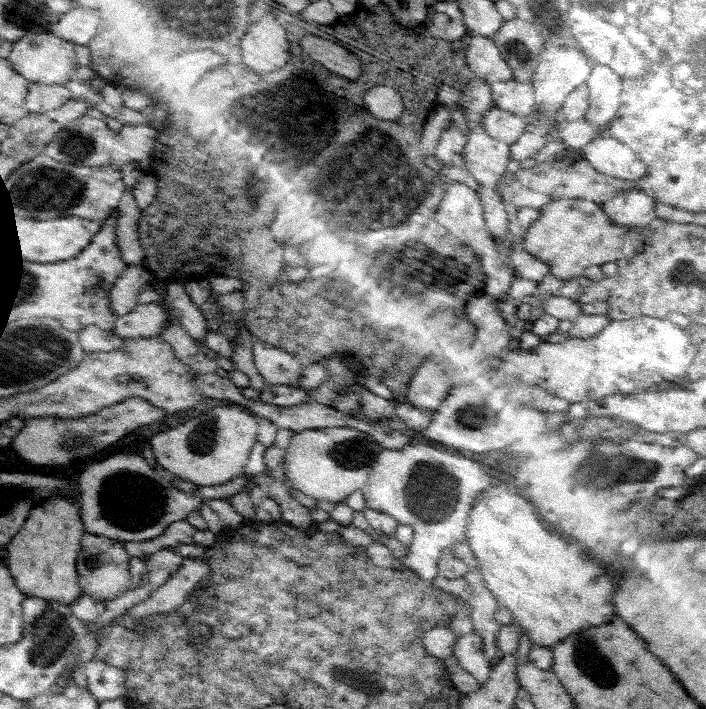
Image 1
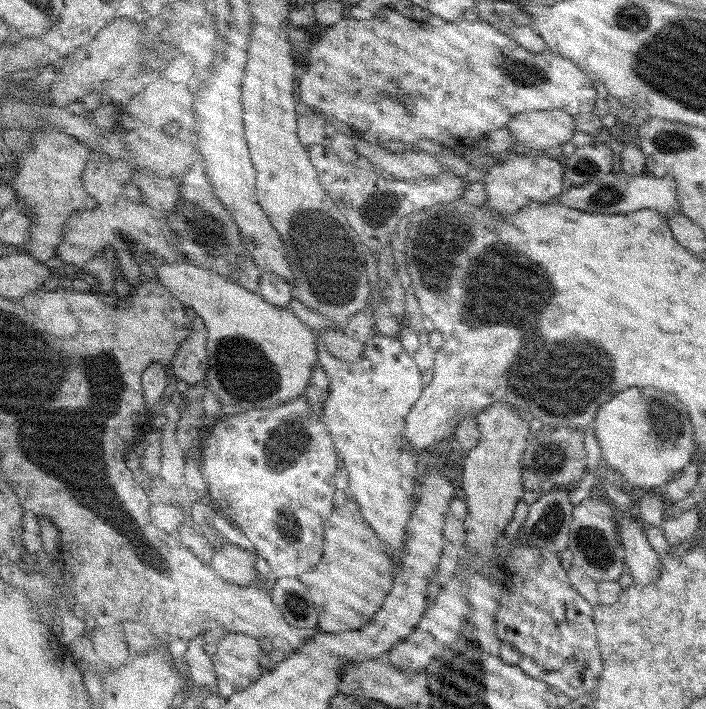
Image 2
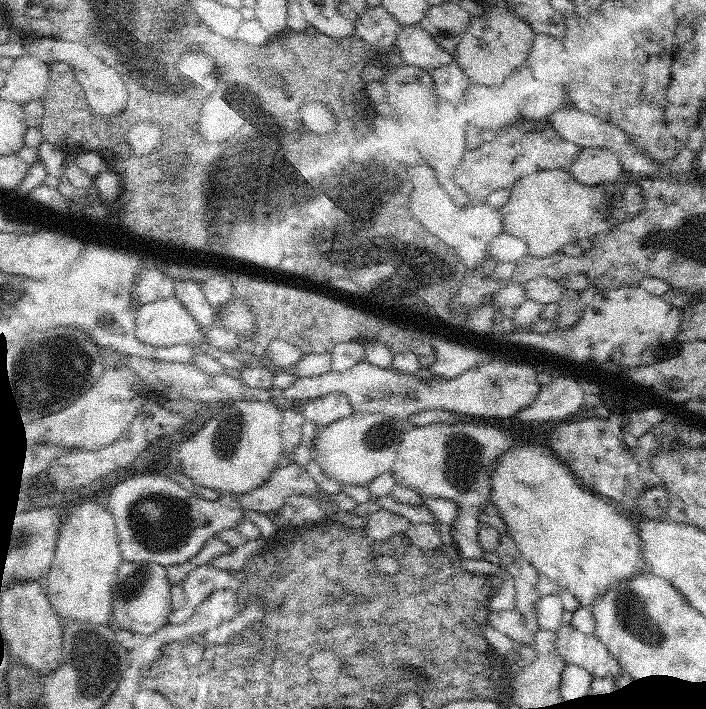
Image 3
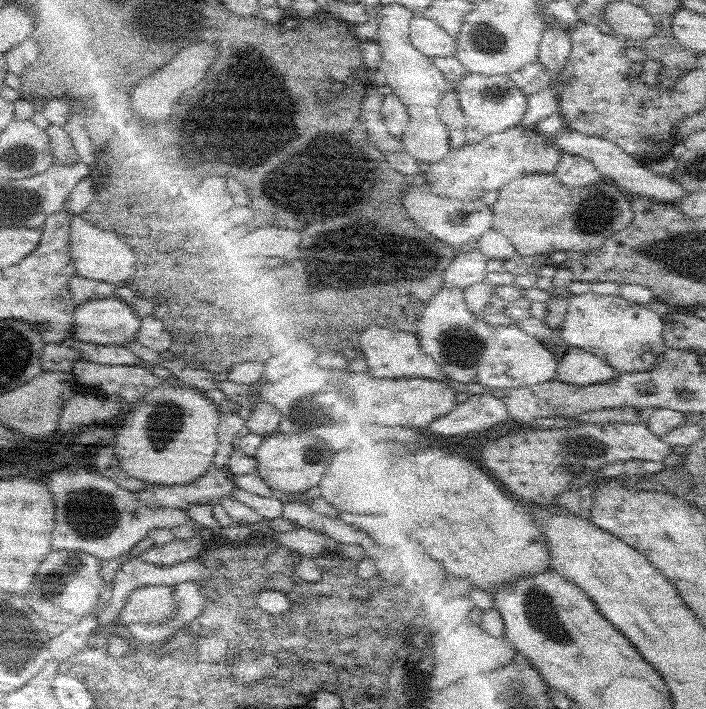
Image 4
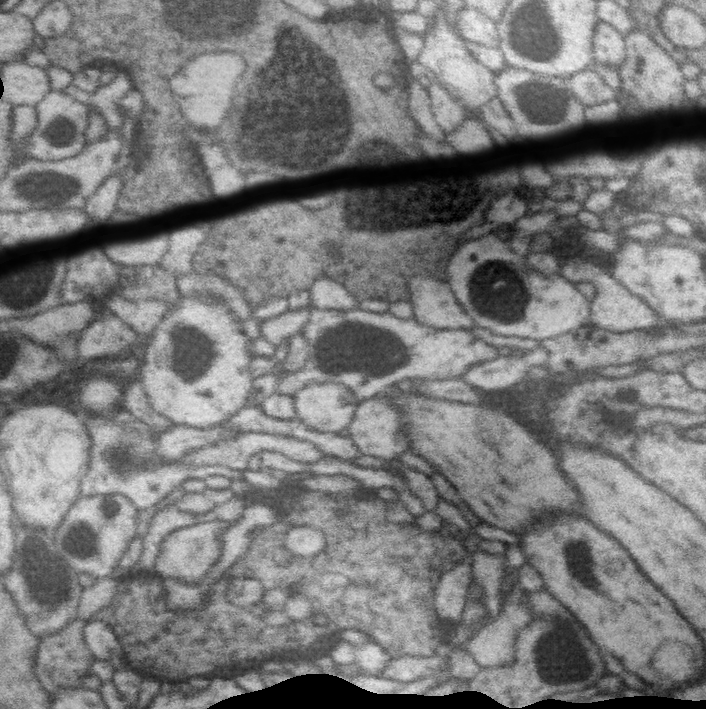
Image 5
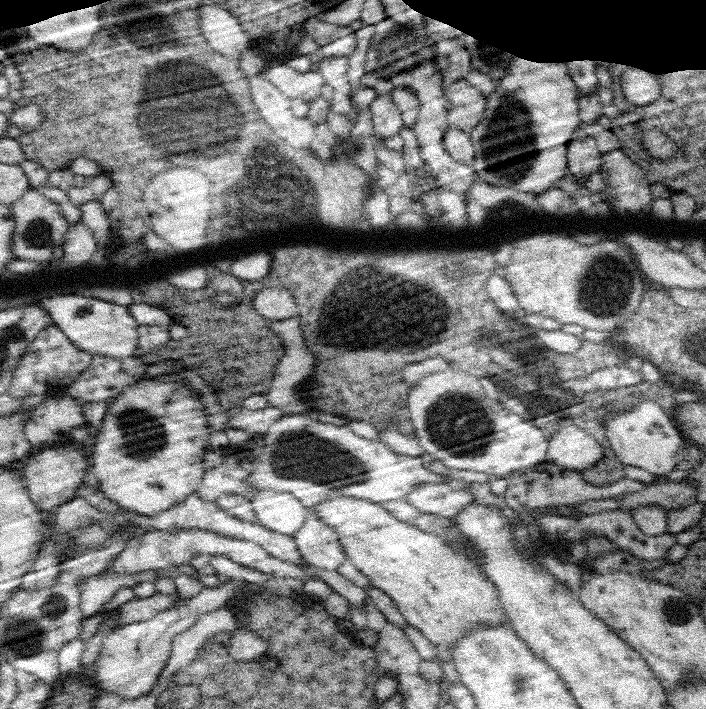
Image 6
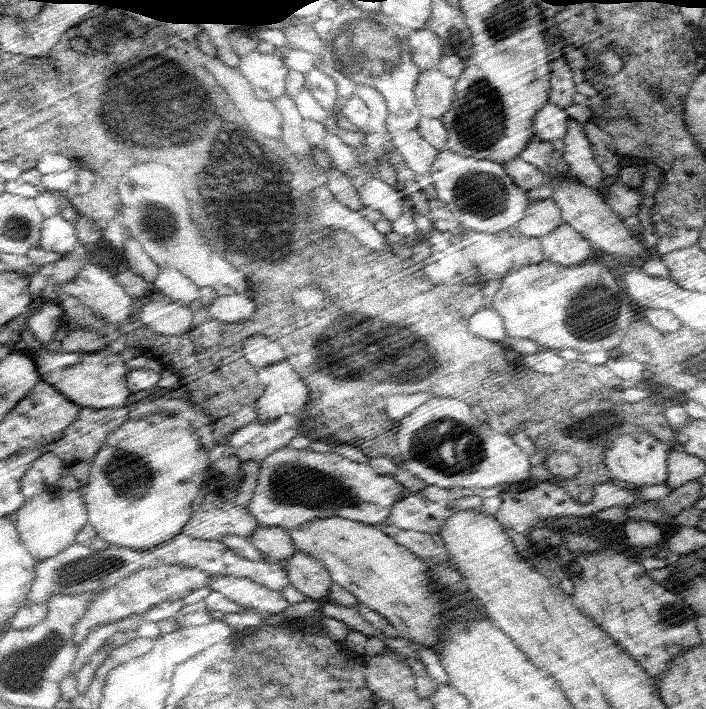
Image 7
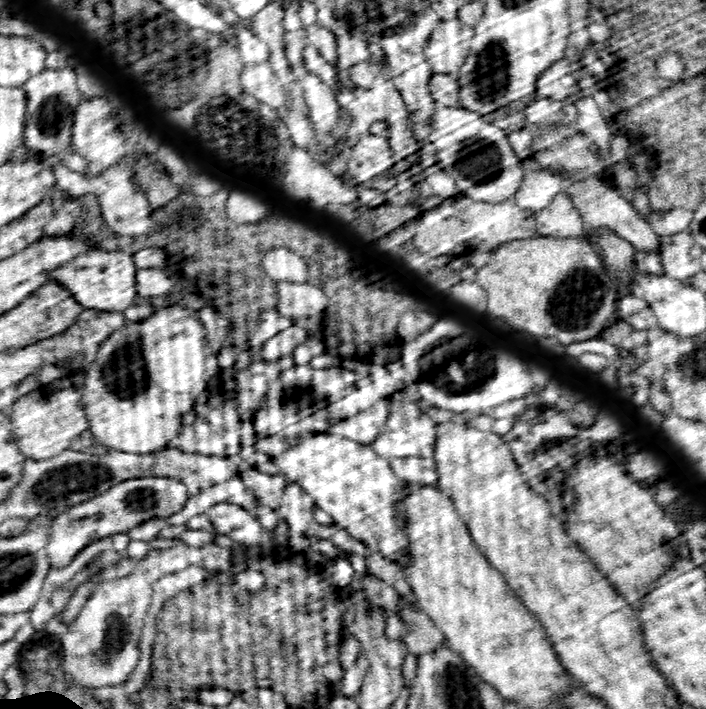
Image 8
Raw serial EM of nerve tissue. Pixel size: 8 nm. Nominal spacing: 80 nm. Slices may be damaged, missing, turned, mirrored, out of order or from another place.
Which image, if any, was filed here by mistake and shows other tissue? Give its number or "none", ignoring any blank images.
2

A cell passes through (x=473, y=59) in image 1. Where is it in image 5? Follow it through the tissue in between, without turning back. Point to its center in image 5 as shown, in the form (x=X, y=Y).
(x=480, y=30)

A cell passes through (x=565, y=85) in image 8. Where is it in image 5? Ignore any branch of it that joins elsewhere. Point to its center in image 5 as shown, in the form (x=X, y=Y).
(x=609, y=46)

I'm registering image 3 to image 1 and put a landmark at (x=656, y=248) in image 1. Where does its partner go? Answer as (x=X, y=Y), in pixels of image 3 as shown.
(x=626, y=214)

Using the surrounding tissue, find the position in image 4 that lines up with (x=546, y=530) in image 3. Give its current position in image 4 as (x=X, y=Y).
(x=464, y=535)

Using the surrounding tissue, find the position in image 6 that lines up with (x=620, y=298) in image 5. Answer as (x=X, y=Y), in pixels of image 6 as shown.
(x=581, y=440)

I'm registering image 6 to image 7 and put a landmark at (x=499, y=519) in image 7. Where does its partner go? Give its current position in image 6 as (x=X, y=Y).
(x=506, y=503)

